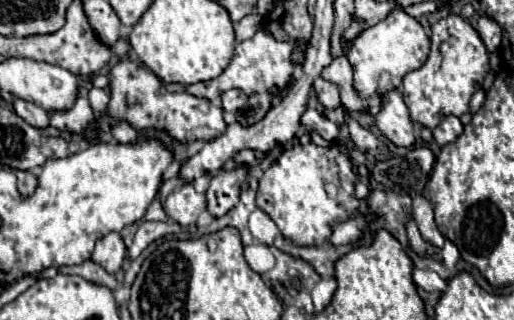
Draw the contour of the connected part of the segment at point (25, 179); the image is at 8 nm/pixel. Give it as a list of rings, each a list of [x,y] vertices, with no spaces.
[[[17,171],[17,189],[21,197],[29,197],[37,189],[37,177],[29,171]]]

